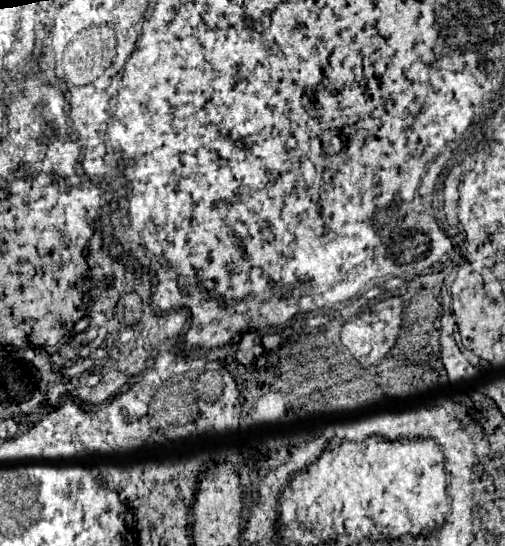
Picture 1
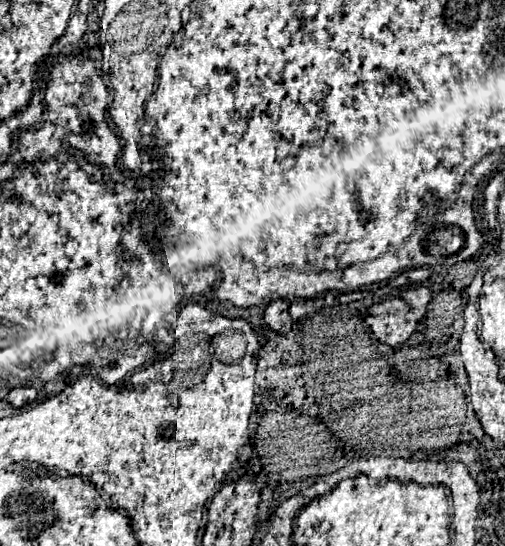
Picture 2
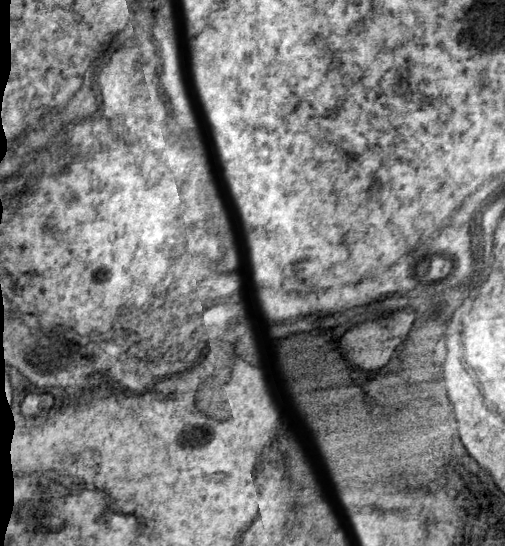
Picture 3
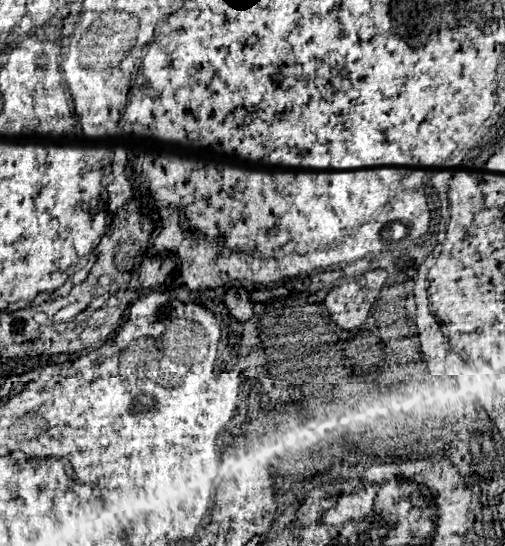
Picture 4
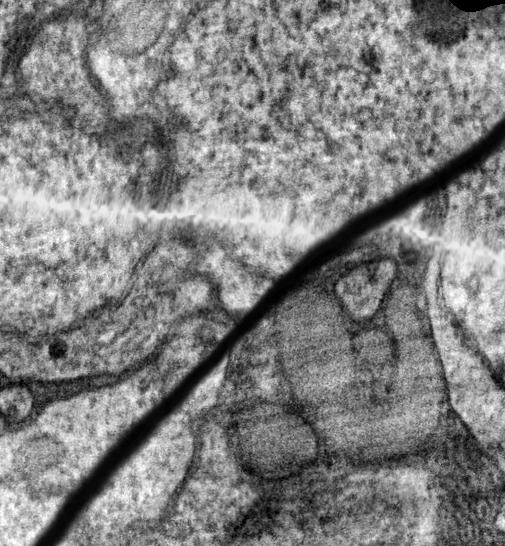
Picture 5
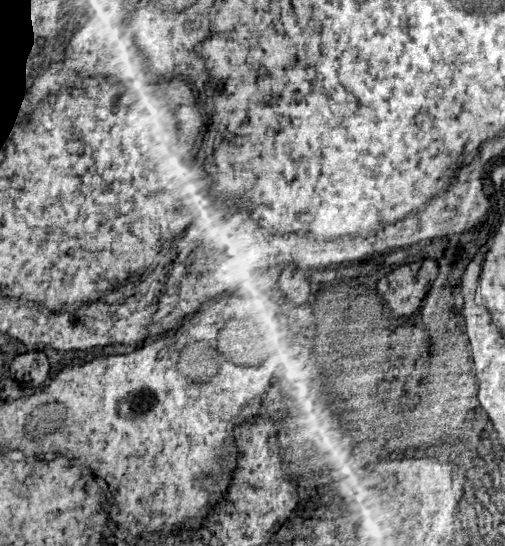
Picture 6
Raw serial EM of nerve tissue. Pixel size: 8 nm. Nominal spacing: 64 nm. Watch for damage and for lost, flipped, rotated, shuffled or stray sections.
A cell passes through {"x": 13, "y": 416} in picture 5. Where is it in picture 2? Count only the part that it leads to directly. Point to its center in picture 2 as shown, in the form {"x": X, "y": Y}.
{"x": 21, "y": 396}

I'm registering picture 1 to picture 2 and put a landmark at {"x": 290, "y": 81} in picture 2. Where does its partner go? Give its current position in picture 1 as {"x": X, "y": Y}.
{"x": 252, "y": 90}

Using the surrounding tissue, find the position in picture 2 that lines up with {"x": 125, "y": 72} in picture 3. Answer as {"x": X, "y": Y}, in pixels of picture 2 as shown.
{"x": 66, "y": 76}

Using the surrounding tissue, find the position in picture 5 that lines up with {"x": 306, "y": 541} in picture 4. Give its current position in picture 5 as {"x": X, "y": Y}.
{"x": 279, "y": 539}

